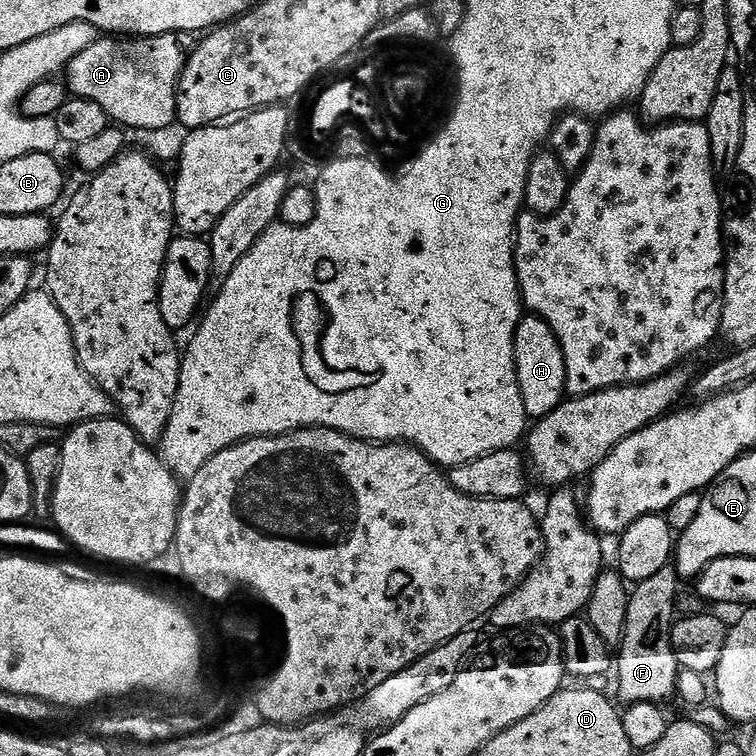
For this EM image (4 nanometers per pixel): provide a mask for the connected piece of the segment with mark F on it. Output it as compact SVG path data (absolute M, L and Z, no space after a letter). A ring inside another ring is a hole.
M669 566L654 574L654 578L639 581L631 589L624 636L620 640L618 655L614 660L616 688L625 705L663 705L664 700L676 696L676 683L682 671L672 649L672 625L678 616L676 584L678 585L678 577L675 567Z

